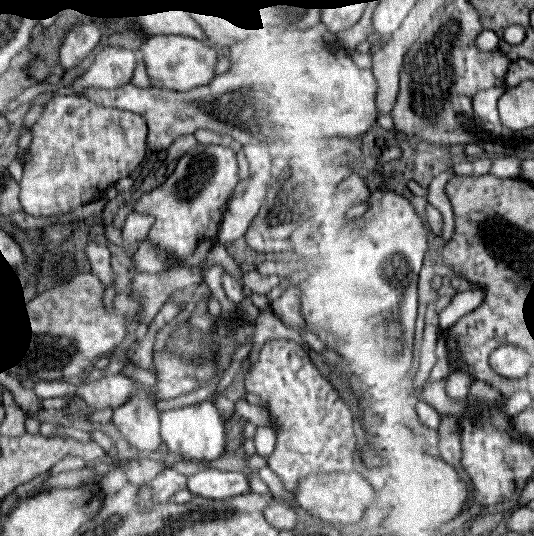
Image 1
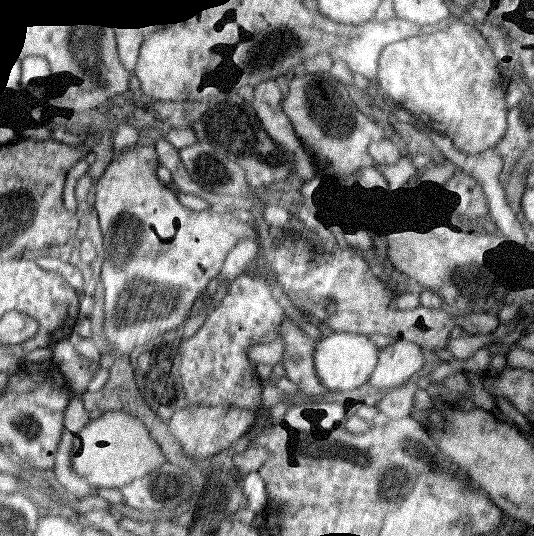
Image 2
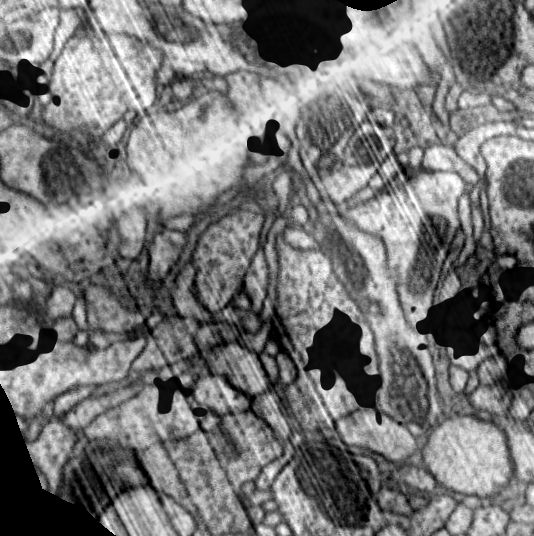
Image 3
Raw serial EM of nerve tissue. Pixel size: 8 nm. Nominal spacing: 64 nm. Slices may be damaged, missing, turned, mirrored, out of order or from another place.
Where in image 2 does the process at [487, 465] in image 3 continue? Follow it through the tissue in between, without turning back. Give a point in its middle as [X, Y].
[110, 452]

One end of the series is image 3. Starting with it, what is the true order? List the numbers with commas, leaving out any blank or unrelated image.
3, 1, 2

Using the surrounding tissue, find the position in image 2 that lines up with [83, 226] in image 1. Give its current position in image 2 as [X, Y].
[444, 155]

